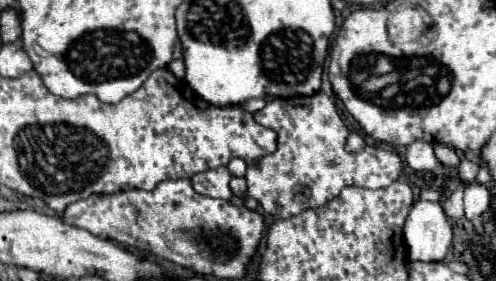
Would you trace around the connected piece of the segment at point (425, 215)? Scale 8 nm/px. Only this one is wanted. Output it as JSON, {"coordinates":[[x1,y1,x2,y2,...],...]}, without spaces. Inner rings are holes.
{"coordinates":[[418,200,406,218,408,258,420,262,444,260,453,240,452,226,440,202]]}

